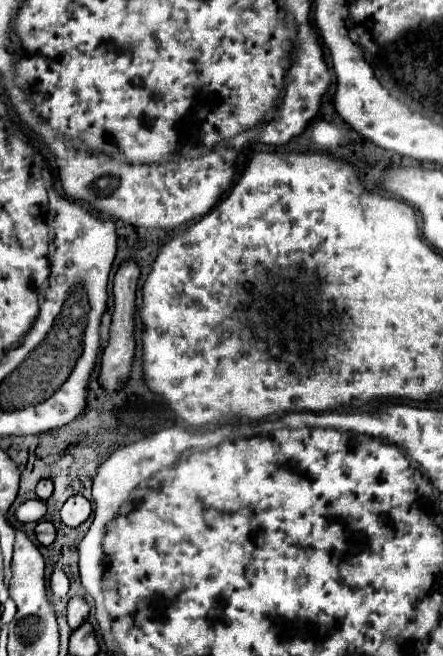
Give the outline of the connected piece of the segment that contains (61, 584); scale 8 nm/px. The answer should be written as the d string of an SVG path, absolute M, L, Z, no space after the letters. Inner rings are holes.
M54 570L52 578L50 578L50 592L54 596L66 596L68 592L68 578L62 570Z

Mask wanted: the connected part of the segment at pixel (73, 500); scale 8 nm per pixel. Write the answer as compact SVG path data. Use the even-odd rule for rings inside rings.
M76 494L76 496L70 496L70 498L64 502L60 514L62 514L62 522L64 522L66 526L76 528L76 526L80 526L80 524L90 516L90 512L92 512L90 500L86 500L84 496Z

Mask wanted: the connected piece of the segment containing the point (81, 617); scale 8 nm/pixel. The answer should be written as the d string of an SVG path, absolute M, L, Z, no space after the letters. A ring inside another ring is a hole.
M74 596L70 602L68 602L68 626L70 626L70 632L74 632L78 626L82 626L88 618L88 604L84 602L84 598L80 596Z

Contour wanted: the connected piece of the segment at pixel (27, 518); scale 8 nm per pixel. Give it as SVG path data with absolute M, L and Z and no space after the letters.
M30 500L16 508L18 522L40 522L46 514L46 504L42 500Z

